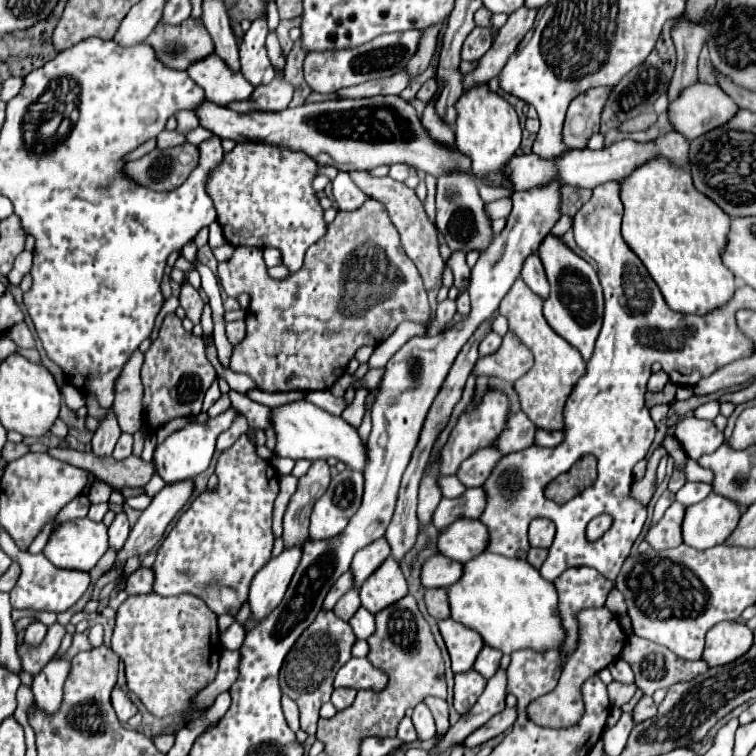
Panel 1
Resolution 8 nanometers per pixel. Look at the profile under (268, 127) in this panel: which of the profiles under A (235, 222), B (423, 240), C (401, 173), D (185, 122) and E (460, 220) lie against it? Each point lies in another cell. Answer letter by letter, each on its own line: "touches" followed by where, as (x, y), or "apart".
A: touches (283, 145)
B: touches (358, 170)
C: touches (405, 163)
D: touches (196, 117)
E: touches (455, 170)

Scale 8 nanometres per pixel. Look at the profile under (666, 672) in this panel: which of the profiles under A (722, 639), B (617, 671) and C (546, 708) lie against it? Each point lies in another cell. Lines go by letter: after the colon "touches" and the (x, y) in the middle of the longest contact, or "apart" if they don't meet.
A: touches (705, 662)
B: touches (630, 667)
C: touches (622, 647)

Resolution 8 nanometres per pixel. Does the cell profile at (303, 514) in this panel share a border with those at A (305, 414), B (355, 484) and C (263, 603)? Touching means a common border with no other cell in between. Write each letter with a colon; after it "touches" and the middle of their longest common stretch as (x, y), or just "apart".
A: touches (319, 458)
B: touches (314, 505)
C: touches (293, 545)

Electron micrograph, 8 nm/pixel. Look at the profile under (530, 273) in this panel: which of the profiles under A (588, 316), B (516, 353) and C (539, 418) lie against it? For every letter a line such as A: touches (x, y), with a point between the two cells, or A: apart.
A: touches (545, 275)
B: apart
C: touches (531, 290)

